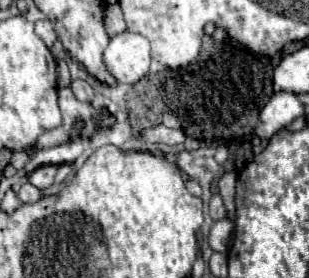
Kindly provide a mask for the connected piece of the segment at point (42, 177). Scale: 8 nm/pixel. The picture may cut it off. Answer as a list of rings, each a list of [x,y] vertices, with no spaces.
[[[41,166],[41,168],[33,170],[27,178],[29,178],[29,182],[31,182],[33,186],[37,186],[37,188],[45,190],[45,188],[49,188],[49,186],[53,184],[55,170],[57,170],[57,166]]]

